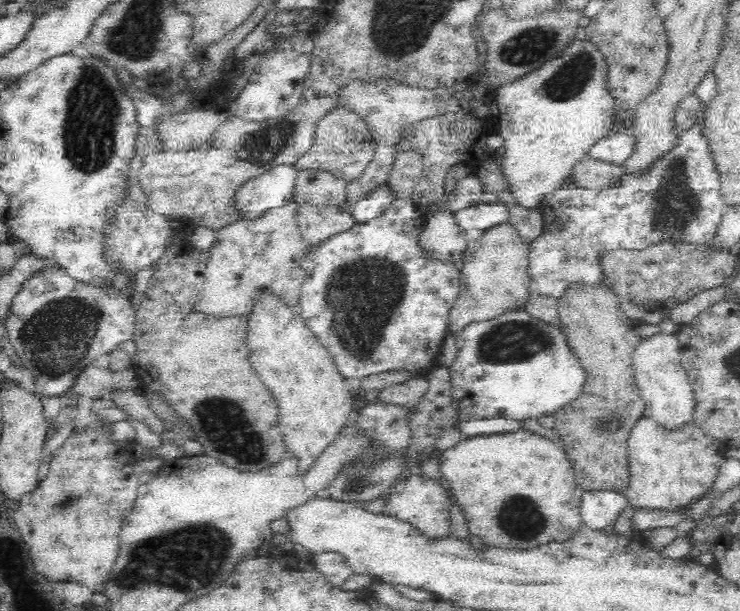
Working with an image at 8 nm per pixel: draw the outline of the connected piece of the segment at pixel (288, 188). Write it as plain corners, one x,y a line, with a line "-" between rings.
280,164
244,184
236,201
243,219
256,220
266,211
292,202
297,174
292,165

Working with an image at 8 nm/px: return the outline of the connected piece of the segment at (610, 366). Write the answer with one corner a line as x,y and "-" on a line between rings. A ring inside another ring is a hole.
606,280
594,284
574,281
557,299
558,327
564,334
572,354
576,354
576,358
580,360
585,372
585,381
574,400
553,412
555,418
553,428
558,430
559,442
564,449
572,450
572,454
568,454
567,457
575,470
575,481
582,490
624,492
629,481
628,436
634,424
642,418
646,408
636,385
634,367
632,367
632,352
642,342
642,338
638,329
631,326
632,320
620,310
620,304
615,291

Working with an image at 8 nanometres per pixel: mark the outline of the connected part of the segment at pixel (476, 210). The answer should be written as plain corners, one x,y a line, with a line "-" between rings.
480,201
477,205
462,208
451,215
454,217
454,225
464,232
472,229
484,232
508,220
507,207
501,202
489,204

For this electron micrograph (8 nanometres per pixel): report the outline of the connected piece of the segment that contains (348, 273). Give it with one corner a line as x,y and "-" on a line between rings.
404,197
392,202
384,211
383,216
370,220
362,225
356,224
354,228
347,232
331,236
316,248
316,252
311,255
314,268
308,276
305,276
300,294
300,315
304,318
304,324
314,332
316,340
325,348
330,355
334,366
339,370
339,374
346,378
366,378
366,376
385,373
388,371
404,371
415,374
416,377
424,377
436,368
442,368
442,344
446,338
450,312
458,300
459,272
458,264
447,260
434,259
428,256
424,247
420,244
420,236
424,233
428,218
425,212
416,208
416,201
412,197

